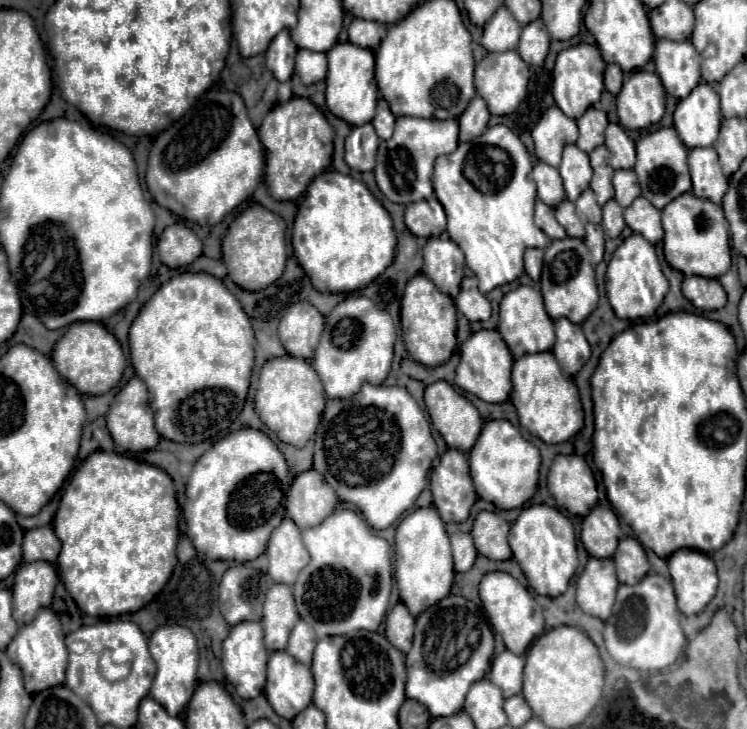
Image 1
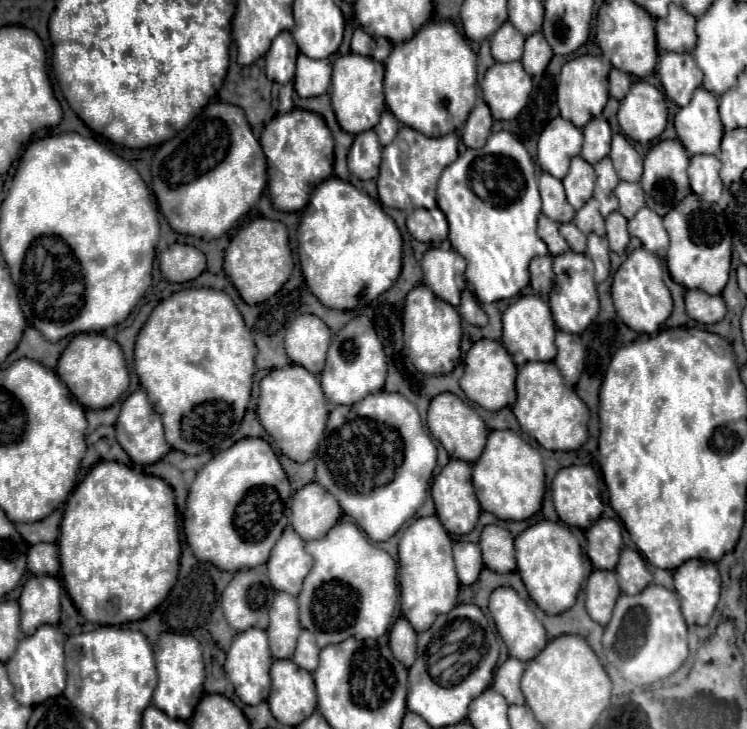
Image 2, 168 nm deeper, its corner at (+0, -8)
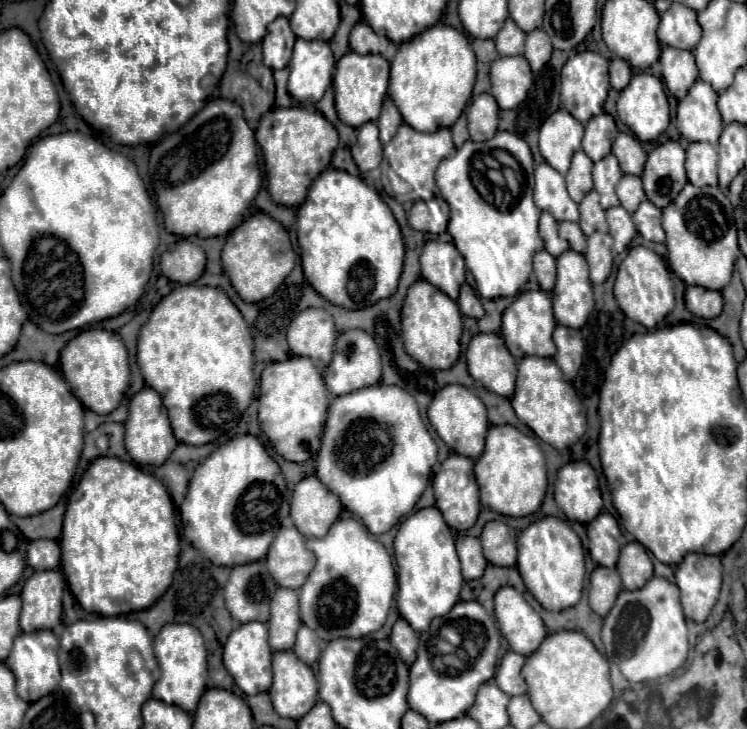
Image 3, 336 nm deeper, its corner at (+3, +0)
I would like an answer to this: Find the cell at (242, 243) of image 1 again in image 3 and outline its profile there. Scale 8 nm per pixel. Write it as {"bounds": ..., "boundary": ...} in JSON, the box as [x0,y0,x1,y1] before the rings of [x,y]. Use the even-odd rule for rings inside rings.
{"bounds":[221,212,295,302],"boundary":[[[257,212],[229,232],[221,260],[225,274],[231,278],[231,284],[239,296],[245,302],[259,302],[271,296],[271,292],[275,292],[279,284],[289,276],[295,266],[295,252],[291,248],[287,230],[269,214]]]}

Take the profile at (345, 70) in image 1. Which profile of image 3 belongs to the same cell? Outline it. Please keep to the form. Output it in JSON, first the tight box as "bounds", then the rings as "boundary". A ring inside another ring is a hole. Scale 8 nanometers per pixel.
{"bounds":[333,50,389,128],"boundary":[[[351,50],[345,56],[341,56],[335,68],[335,76],[333,76],[335,108],[337,108],[339,120],[353,128],[359,128],[365,122],[377,120],[383,98],[387,94],[387,82],[389,82],[389,62],[383,56],[379,54],[361,56]]]}

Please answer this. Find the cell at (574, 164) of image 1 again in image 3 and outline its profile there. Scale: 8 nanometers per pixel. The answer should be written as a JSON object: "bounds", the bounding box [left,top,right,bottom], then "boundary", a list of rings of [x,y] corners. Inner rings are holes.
{"bounds":[565,150,593,202],"boundary":[[[583,150],[575,152],[575,156],[571,158],[571,168],[565,176],[567,178],[567,192],[575,202],[581,202],[583,196],[593,190],[591,168],[593,168],[593,162],[589,160],[589,156]]]}

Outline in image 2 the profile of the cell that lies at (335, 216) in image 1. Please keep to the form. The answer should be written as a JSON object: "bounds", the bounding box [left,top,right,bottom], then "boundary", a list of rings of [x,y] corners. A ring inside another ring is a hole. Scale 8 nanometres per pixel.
{"bounds":[298,176,402,310],"boundary":[[[332,176],[314,190],[300,220],[298,256],[310,292],[324,306],[356,310],[374,302],[398,280],[402,236],[394,220],[366,192]]]}

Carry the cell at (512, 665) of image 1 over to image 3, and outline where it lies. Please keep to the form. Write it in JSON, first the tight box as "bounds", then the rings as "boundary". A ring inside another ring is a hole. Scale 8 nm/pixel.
{"bounds":[495,652,527,696],"boundary":[[[507,652],[497,668],[497,674],[495,674],[495,682],[497,686],[509,694],[509,696],[519,696],[519,694],[525,694],[527,692],[527,686],[525,686],[525,680],[521,678],[521,668],[525,664],[525,656],[517,654],[517,652]]]}

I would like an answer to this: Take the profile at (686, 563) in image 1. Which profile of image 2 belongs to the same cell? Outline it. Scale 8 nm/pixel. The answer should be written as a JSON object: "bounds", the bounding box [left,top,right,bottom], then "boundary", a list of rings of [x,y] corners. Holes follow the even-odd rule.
{"bounds":[674,560,720,624],"boundary":[[[688,560],[674,570],[674,586],[686,624],[708,624],[720,596],[720,574],[716,564]]]}

